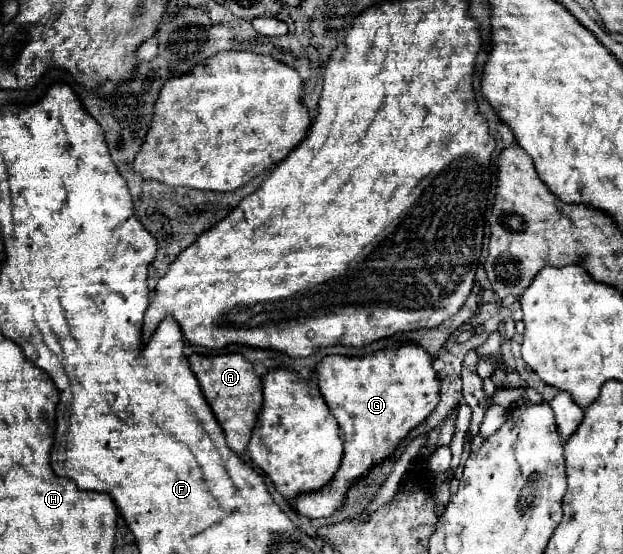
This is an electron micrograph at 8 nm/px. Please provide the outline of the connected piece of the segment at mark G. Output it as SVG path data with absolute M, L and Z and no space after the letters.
M403 342L393 348L379 350L365 358L327 356L319 362L319 366L317 366L319 388L321 388L321 394L323 394L327 406L331 408L331 414L335 416L335 420L339 422L339 428L343 432L345 456L343 456L343 462L339 466L335 478L325 488L321 488L317 492L301 494L299 498L295 498L295 508L299 514L303 514L307 518L331 516L335 510L339 510L343 506L347 490L353 484L357 484L357 480L365 478L365 474L373 466L383 464L387 458L391 458L395 454L397 446L407 438L407 434L413 428L417 428L423 420L429 418L429 414L439 404L439 386L441 386L431 362L433 362L433 358L421 346L417 346L413 342Z

